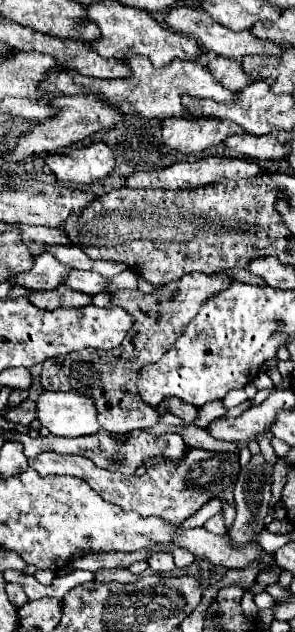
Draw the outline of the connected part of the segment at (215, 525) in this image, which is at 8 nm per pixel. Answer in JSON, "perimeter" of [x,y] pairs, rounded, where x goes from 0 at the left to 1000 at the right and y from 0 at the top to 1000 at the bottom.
{"perimeter":[[[736,813],[736,816],[708,820],[708,823],[688,829],[688,835],[708,839],[708,842],[722,842],[722,845],[756,845],[756,842],[769,842],[769,839],[763,839],[763,826],[756,826],[756,813]]]}

